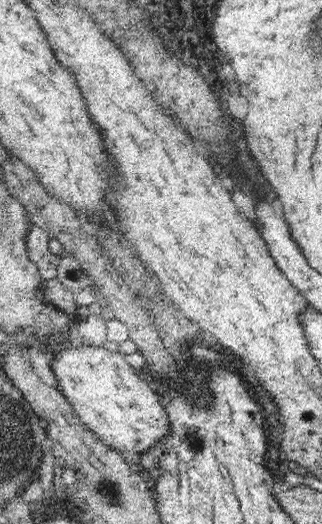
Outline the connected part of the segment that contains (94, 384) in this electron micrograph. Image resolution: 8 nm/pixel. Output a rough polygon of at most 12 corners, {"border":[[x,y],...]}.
{"border":[[60,350],[66,400],[138,461],[171,438],[158,393],[117,352]]}

